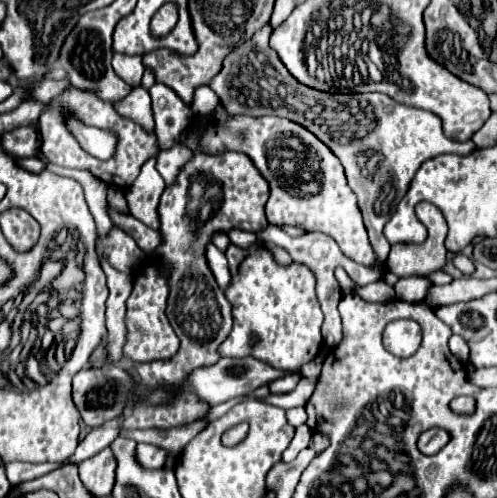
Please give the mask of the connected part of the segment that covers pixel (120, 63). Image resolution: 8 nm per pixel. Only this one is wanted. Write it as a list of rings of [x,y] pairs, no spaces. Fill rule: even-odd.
[[[116,53],[112,57],[112,67],[118,73],[118,77],[126,83],[140,83],[142,79],[142,57]]]

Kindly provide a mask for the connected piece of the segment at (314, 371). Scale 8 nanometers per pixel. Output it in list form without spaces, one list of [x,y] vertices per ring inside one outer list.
[[[316,357],[314,361],[302,365],[302,367],[300,367],[300,373],[302,373],[302,377],[316,377],[316,379],[318,379],[320,367],[322,367],[322,357]]]

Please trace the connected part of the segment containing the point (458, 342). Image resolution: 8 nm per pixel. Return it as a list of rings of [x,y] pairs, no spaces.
[[[452,335],[450,341],[448,341],[448,345],[450,345],[450,351],[452,351],[462,363],[466,363],[466,359],[468,359],[468,345],[466,345],[466,341],[464,341],[462,337],[458,337],[458,335]]]

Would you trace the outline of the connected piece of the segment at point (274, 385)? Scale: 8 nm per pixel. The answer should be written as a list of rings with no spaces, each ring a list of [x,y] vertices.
[[[288,373],[288,375],[280,377],[278,381],[272,381],[268,387],[270,387],[272,393],[288,393],[298,385],[298,381],[300,381],[298,373]]]

